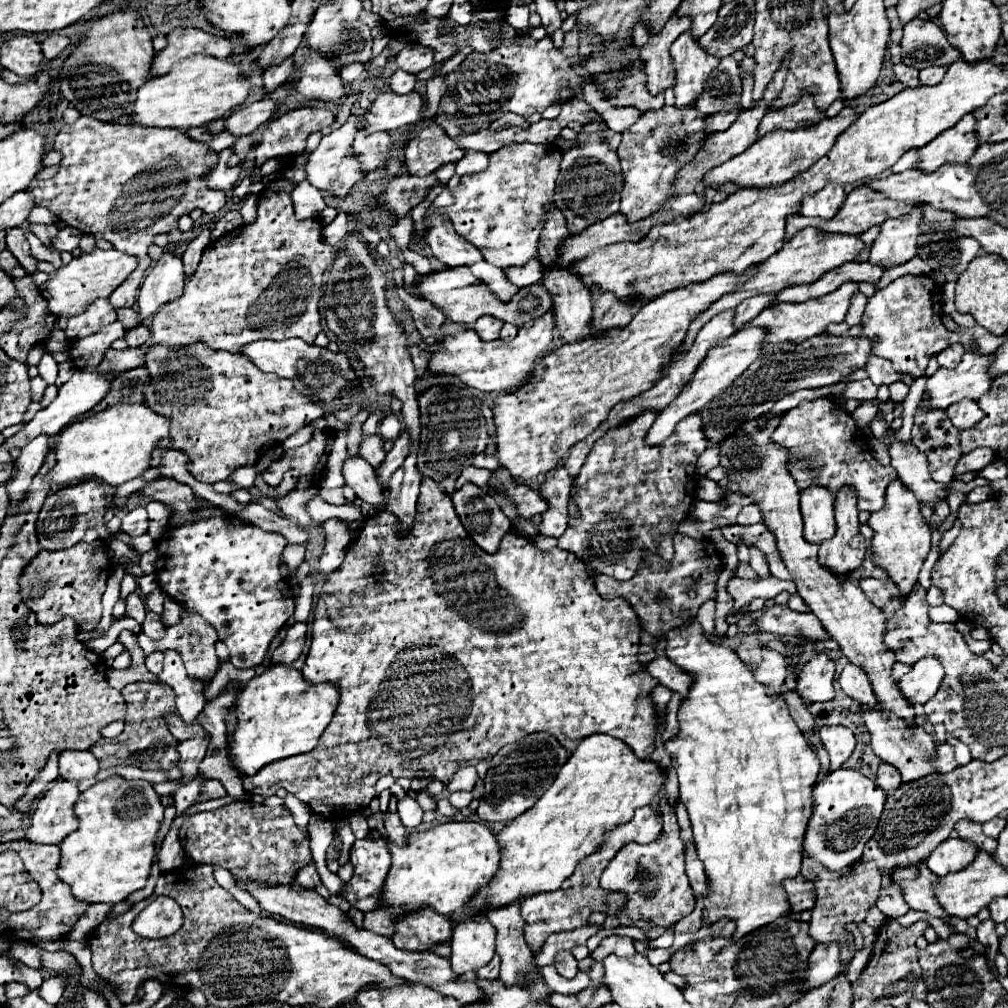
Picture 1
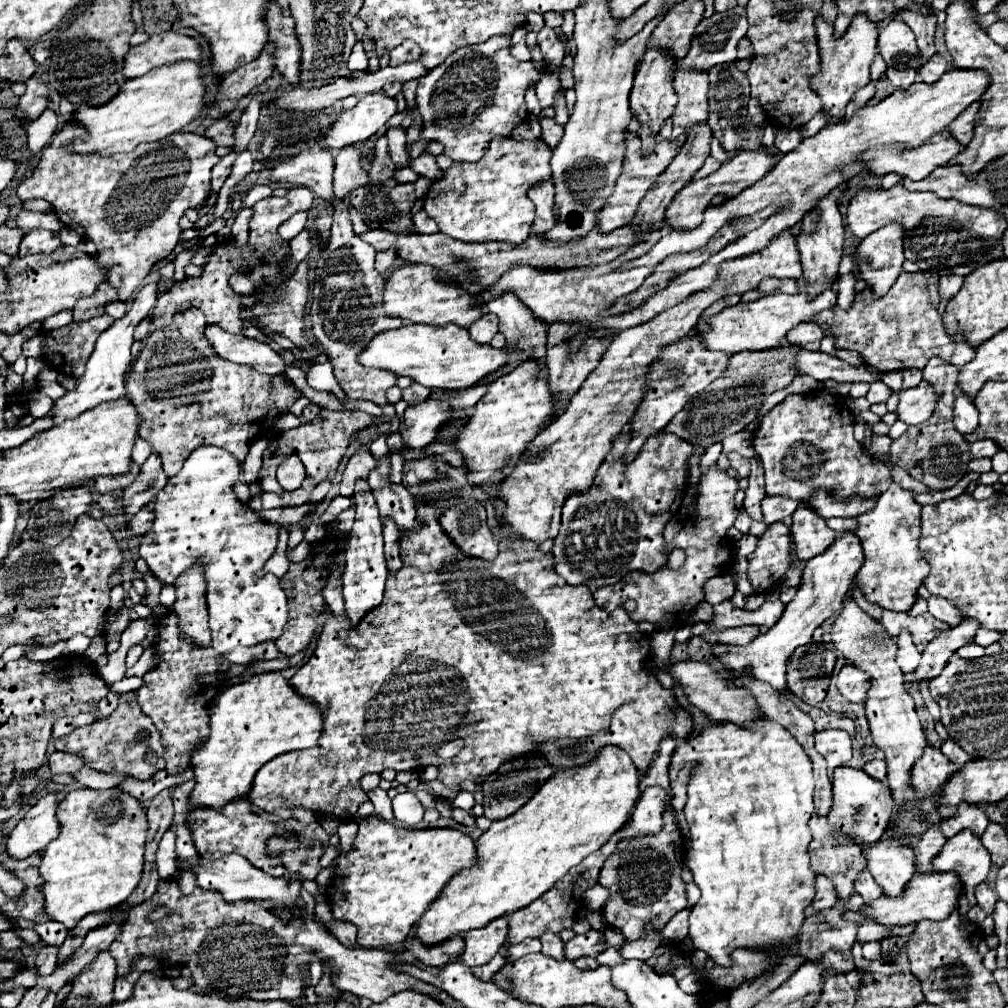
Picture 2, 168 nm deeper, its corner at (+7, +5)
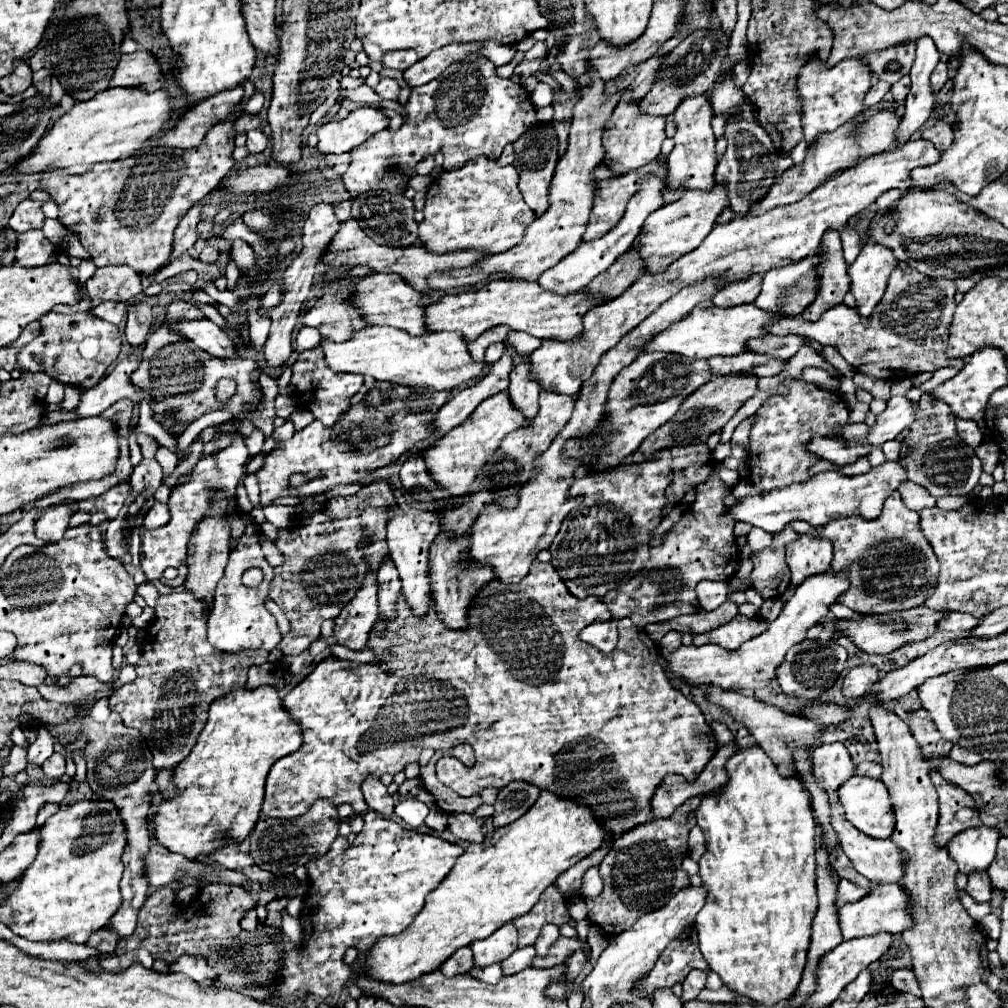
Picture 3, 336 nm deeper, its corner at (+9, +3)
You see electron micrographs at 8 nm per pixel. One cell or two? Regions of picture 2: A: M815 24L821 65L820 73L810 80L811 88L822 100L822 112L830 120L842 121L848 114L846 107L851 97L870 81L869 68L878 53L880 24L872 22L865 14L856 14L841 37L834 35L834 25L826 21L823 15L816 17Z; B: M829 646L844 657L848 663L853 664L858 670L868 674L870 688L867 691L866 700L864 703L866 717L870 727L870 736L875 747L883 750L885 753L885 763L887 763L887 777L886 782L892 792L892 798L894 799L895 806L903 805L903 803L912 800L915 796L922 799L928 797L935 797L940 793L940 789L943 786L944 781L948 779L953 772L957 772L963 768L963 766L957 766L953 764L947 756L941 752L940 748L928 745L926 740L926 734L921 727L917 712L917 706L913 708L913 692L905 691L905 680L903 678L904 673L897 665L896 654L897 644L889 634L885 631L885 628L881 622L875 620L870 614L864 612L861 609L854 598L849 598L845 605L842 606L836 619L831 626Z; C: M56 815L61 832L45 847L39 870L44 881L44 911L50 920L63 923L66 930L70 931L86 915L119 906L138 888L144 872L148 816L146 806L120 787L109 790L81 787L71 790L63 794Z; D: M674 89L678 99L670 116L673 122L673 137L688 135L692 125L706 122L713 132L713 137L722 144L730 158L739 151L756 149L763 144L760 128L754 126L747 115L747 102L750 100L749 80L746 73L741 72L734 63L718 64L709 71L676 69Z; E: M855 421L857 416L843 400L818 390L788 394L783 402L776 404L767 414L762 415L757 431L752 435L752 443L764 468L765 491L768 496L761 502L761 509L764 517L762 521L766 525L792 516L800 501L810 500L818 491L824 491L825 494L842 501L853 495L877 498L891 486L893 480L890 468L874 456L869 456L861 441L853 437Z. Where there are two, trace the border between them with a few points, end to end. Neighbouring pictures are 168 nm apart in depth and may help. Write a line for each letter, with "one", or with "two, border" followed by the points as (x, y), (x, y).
A: one
B: two, border (927, 745), (914, 761), (908, 773), (909, 785), (915, 795)
C: one
D: two, border (708, 71), (707, 96), (706, 121)
E: two, border (768, 495), (782, 495), (799, 501)

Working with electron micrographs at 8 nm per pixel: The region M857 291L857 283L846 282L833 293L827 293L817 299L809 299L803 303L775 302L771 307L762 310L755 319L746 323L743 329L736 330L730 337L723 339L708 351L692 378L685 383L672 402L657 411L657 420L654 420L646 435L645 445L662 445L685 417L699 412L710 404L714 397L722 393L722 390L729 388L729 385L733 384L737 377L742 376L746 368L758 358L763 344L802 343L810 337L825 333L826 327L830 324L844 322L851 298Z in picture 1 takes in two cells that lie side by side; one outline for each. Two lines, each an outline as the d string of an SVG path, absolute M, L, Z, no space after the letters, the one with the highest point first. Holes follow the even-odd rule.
M846 282L833 293L827 293L827 295L809 299L803 303L775 302L771 307L762 310L755 319L746 323L745 327L753 326L765 329L767 331L765 343L802 343L810 337L825 333L826 327L830 324L844 322L851 298L857 291L857 283Z
M744 327L736 330L730 337L723 339L708 351L704 360L700 362L694 375L685 383L684 387L673 398L672 402L663 409L657 411L657 420L654 420L649 433L645 438L645 445L658 446L662 445L675 428L689 415L697 413L700 409L705 408L714 397L717 397L722 390L729 388L737 377L742 376L746 368L758 358L760 350L765 344L767 331L758 327Z

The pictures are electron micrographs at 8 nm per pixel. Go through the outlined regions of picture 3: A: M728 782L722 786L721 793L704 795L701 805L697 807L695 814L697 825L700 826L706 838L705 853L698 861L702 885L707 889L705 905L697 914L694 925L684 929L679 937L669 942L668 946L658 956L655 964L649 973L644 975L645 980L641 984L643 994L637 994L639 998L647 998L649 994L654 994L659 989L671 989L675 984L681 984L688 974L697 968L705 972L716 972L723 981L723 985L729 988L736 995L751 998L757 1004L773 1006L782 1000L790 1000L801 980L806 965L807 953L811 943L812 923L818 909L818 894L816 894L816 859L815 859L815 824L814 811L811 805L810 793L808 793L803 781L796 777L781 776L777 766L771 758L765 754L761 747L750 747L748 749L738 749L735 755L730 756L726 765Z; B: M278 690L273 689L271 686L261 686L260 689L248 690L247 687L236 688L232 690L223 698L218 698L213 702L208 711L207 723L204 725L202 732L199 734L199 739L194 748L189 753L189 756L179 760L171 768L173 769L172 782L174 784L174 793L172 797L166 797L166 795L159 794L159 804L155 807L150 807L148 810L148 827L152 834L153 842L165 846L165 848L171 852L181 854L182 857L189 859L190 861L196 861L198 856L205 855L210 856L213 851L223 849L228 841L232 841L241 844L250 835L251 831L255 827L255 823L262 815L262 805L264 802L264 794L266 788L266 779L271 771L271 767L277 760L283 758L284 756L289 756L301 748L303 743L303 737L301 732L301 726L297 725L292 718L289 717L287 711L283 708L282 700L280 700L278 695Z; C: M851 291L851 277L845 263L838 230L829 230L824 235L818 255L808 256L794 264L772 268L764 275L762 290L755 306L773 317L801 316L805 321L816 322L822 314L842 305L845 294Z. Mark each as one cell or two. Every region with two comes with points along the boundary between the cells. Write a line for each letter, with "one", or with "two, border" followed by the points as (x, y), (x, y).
A: two, border (694, 925), (697, 931), (699, 953), (706, 961), (710, 970)
B: one
C: two, border (818, 255), (818, 292), (800, 315)

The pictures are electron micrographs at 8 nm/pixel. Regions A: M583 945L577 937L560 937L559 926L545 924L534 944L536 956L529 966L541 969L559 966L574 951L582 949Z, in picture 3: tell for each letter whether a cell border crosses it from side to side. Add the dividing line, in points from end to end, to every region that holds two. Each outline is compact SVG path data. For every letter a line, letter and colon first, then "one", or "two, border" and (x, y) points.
A: two, border (559, 936), (544, 954), (536, 955)

